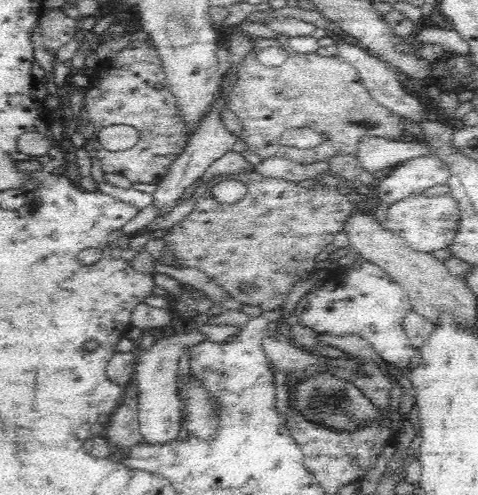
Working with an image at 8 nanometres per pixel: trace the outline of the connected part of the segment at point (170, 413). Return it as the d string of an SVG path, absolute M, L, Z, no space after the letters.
M181 326L173 335L157 335L156 342L149 350L137 349L137 363L134 380L138 381L139 395L137 409L139 429L144 443L150 445L167 445L178 438L182 414L181 402L178 396L178 360L186 348L193 347L207 340L199 330Z

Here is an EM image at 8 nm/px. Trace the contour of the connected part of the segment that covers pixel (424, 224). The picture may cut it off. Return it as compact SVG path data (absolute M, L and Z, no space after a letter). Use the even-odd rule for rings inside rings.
M420 195L395 202L386 211L383 225L402 237L407 245L418 252L433 253L452 244L459 227L459 204L451 195Z

